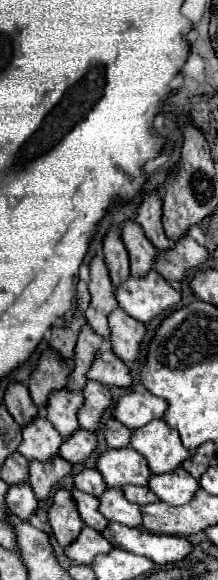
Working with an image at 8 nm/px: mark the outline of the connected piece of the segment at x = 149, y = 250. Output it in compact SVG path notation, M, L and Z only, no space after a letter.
M128 221L124 225L122 241L130 255L132 277L144 277L148 271L152 271L154 259L156 259L156 249L152 247L152 243L148 241L148 237L144 235L144 231L138 223Z

